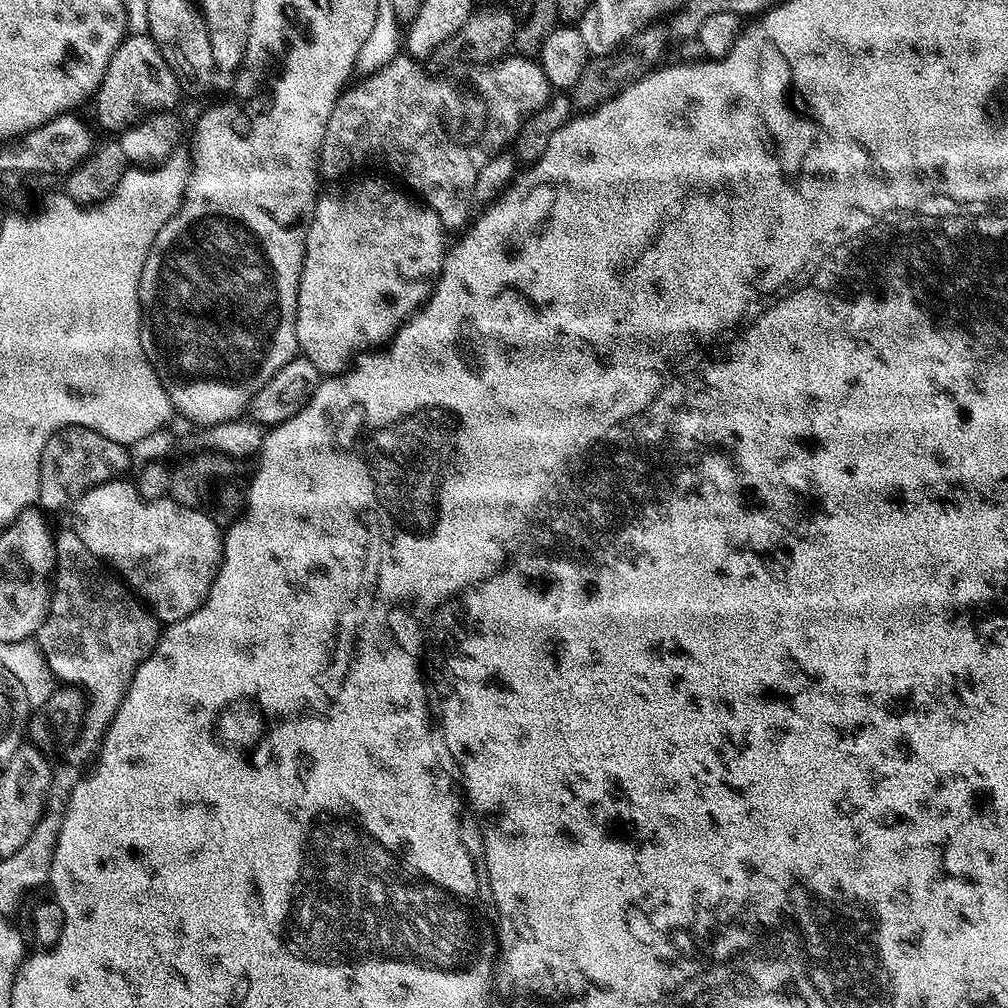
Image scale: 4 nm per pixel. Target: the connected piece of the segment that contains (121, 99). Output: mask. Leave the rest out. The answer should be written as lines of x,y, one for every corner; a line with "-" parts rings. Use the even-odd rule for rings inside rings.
125,35
122,43
114,50
106,66
106,74
94,93
96,102
96,120
105,128
105,133
119,134
134,126
145,116
155,112
173,111
182,97
178,78
166,66
162,50
152,41
152,37

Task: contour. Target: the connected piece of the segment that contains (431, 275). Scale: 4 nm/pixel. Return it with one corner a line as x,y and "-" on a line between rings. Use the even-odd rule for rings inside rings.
368,180
365,184
356,184
353,188
346,189
341,196
321,195
316,201
316,209
308,227
308,237
304,247
304,265
300,275
298,306
296,307
296,342
299,351
310,362
314,362
314,366
322,374
342,372
349,361
353,359
354,351
352,352
352,348
356,348
355,350
370,350
375,346
383,345
392,333
428,299
428,295
431,294
434,287
434,281
440,275
440,268
444,265
446,229
442,226
438,214
434,214
434,210
430,210
427,204
413,198
407,191
401,190
391,183
388,184
383,184
380,180

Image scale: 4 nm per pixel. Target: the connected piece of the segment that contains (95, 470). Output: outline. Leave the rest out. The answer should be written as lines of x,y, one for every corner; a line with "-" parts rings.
63,428
46,442
40,463
39,507
45,513
64,512
71,509
94,486
119,480
134,461
129,449
89,428

